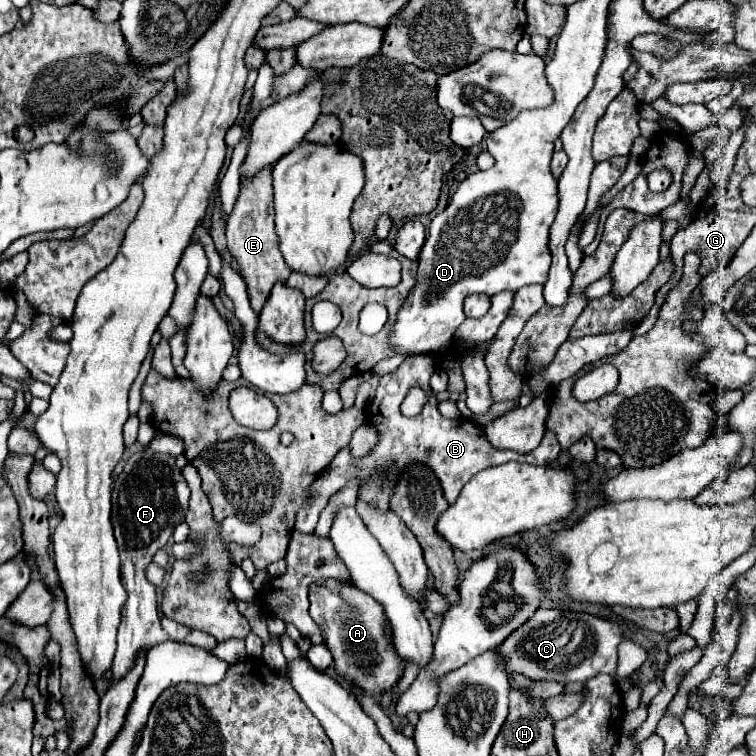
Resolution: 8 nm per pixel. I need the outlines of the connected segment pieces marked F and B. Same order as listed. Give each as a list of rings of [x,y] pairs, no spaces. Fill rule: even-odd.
[[[144,449],[134,453],[122,475],[116,477],[112,487],[112,525],[122,559],[122,585],[128,593],[128,599],[122,607],[122,621],[118,629],[118,647],[112,663],[112,673],[116,683],[134,663],[136,655],[148,651],[152,645],[170,639],[158,619],[156,611],[156,589],[146,577],[146,567],[152,563],[156,551],[160,551],[172,537],[174,527],[184,521],[188,509],[190,489],[182,475],[182,469],[176,467],[176,457],[166,453],[156,453]]]
[[[414,355],[410,359],[404,359],[404,363],[384,375],[380,379],[380,385],[376,389],[376,397],[374,401],[368,405],[368,415],[370,415],[370,425],[378,431],[378,443],[374,445],[374,449],[370,453],[366,453],[366,457],[356,459],[352,457],[350,449],[342,449],[332,465],[330,465],[330,473],[320,475],[314,481],[314,491],[316,491],[316,499],[312,505],[300,509],[300,513],[296,515],[296,529],[302,533],[314,533],[316,529],[316,521],[318,521],[318,509],[324,509],[328,499],[332,497],[332,493],[340,491],[342,487],[346,487],[352,479],[358,481],[358,501],[370,503],[376,509],[388,511],[390,509],[390,495],[394,493],[394,487],[400,479],[400,475],[404,473],[404,469],[408,469],[414,463],[426,465],[434,477],[440,481],[440,487],[446,495],[448,503],[454,503],[460,489],[464,487],[464,483],[476,475],[478,471],[486,469],[486,467],[494,467],[494,465],[502,465],[508,461],[520,461],[520,463],[530,463],[530,465],[546,465],[552,463],[558,453],[560,453],[560,445],[554,437],[554,433],[546,431],[542,443],[538,449],[534,449],[532,453],[520,455],[516,451],[500,451],[494,449],[488,439],[484,429],[480,429],[476,423],[470,423],[468,419],[446,419],[440,415],[438,411],[438,399],[434,395],[434,391],[430,389],[430,377],[434,375],[434,371],[438,369],[438,359],[436,355]],[[412,387],[420,387],[428,393],[428,401],[422,409],[420,415],[416,417],[406,417],[400,411],[400,405],[404,401],[404,397],[408,395],[408,391]]]

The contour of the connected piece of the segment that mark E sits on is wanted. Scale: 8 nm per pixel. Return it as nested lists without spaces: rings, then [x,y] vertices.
[[[266,167],[254,179],[244,181],[240,185],[238,201],[226,223],[228,251],[238,265],[238,273],[246,283],[248,299],[256,313],[262,311],[274,283],[278,279],[288,279],[288,275],[292,273],[290,267],[286,267],[286,261],[282,259],[282,253],[278,249],[278,237],[274,233],[274,205],[270,203],[270,199],[272,199],[270,171],[272,171],[272,167]]]

